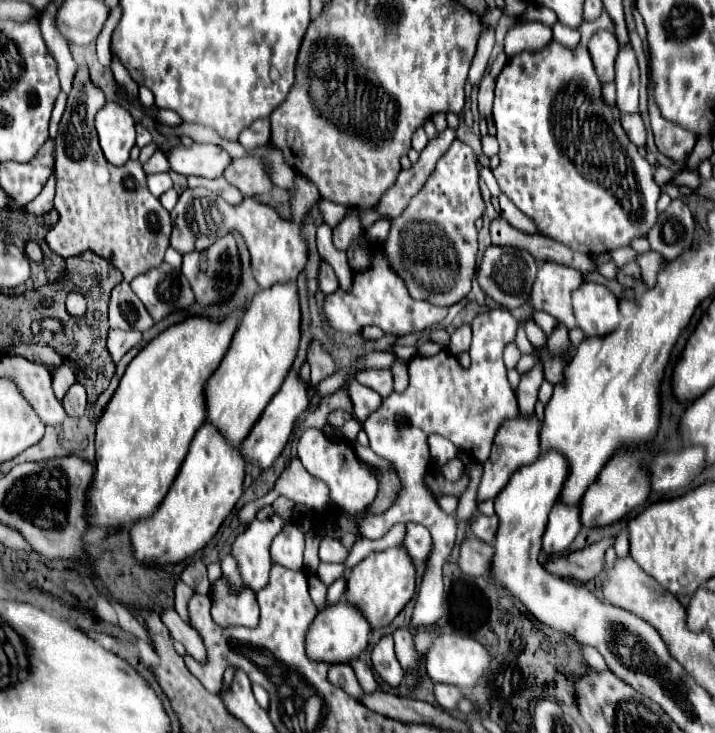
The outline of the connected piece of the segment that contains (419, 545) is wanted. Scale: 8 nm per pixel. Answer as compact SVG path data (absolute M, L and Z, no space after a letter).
M406 524L406 536L402 540L402 546L404 546L404 550L410 554L410 558L416 564L424 564L426 558L428 558L428 554L430 554L432 540L430 540L428 530L424 526Z

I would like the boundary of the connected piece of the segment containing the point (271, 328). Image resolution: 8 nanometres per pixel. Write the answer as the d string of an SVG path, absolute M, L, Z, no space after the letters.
M296 282L274 284L268 290L260 290L244 312L216 374L212 374L204 384L206 422L218 428L218 432L226 438L228 446L242 444L254 422L264 412L266 404L280 390L294 362L298 342L300 306Z

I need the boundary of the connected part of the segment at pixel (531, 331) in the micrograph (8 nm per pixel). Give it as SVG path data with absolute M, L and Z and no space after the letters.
M531 318L524 320L524 328L526 336L533 347L543 348L546 346L547 337L541 331L541 328Z

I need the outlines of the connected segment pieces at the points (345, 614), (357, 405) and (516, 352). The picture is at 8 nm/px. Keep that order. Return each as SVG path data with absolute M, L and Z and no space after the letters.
M340 600L338 604L318 612L318 616L314 618L312 626L308 628L306 654L312 662L348 664L354 658L358 658L362 650L368 646L368 636L370 636L370 624L364 620L364 616L346 600Z
M350 382L348 394L352 398L354 404L354 412L360 420L366 420L372 412L376 412L376 408L380 408L382 404L382 396L378 392L372 392L372 388L362 386L360 382Z
M512 342L512 344L508 344L506 348L504 348L504 362L506 362L506 368L510 370L510 368L514 368L516 364L518 364L518 360L520 360L520 348L516 346L516 342Z

